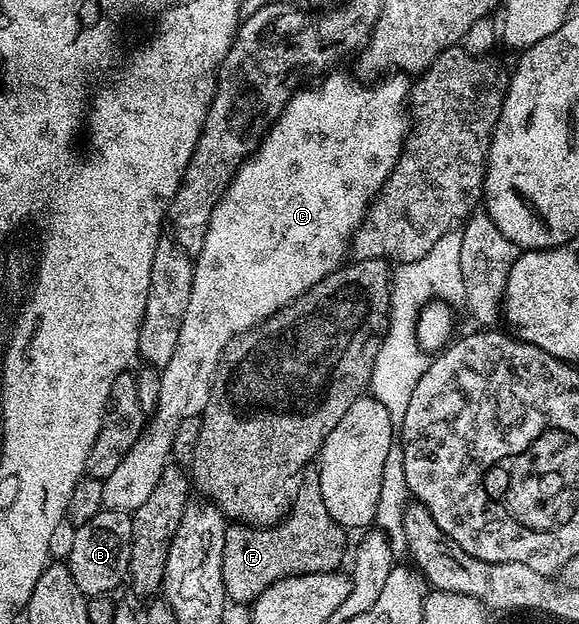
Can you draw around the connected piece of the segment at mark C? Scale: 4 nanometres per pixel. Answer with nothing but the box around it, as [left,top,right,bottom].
[102,71,409,514]

